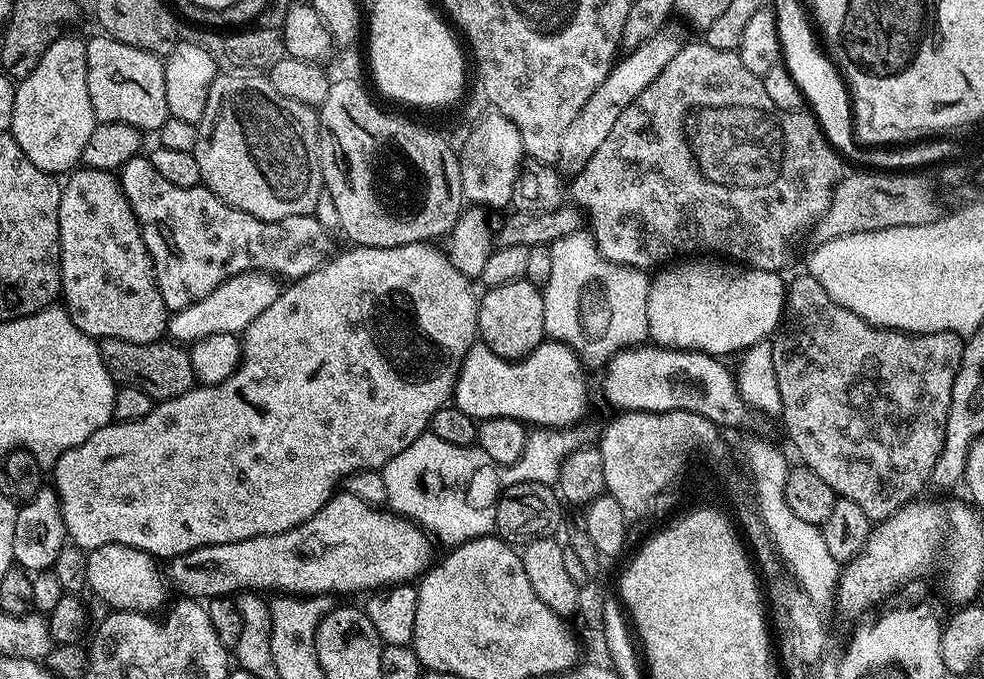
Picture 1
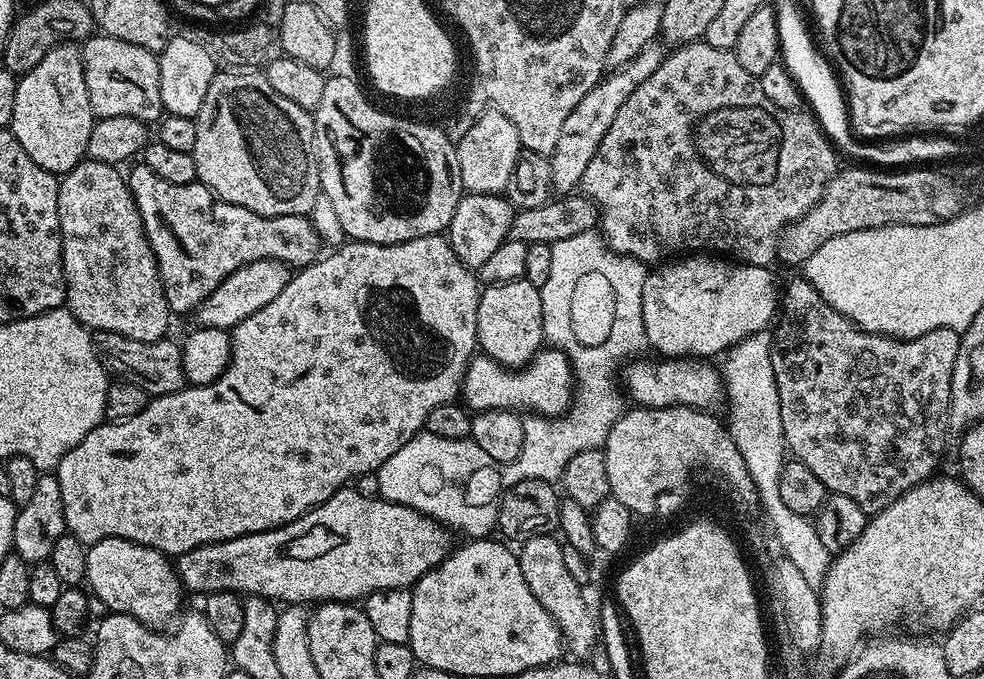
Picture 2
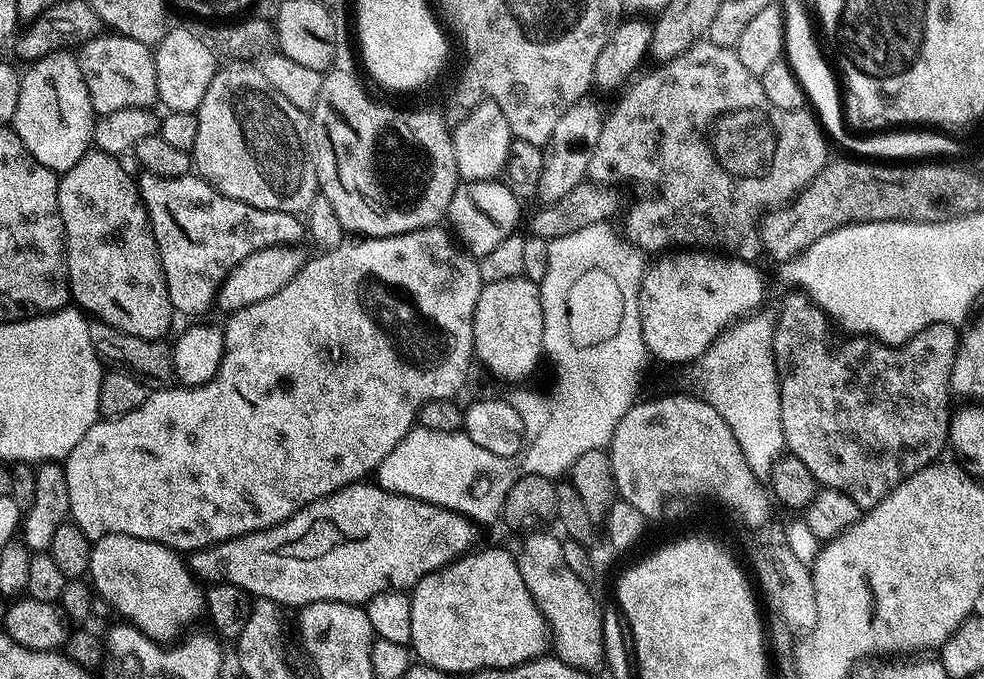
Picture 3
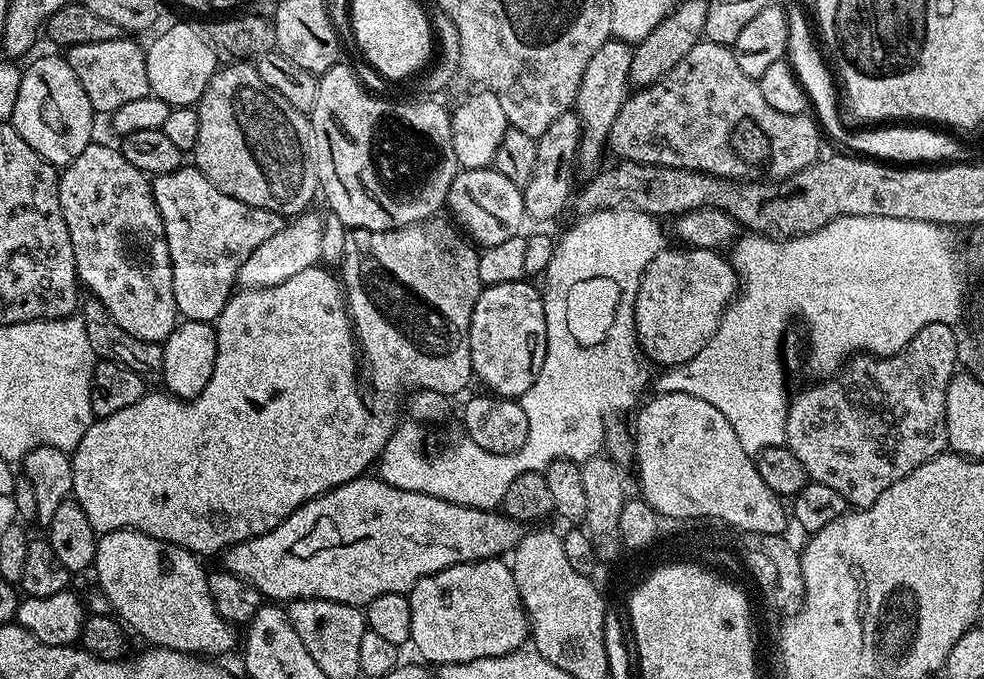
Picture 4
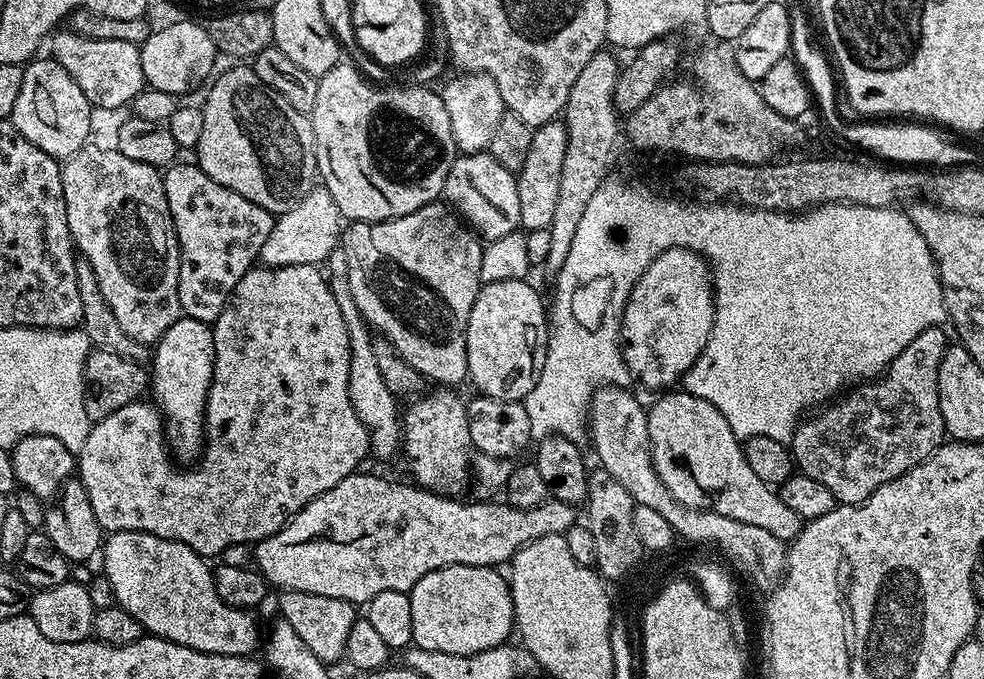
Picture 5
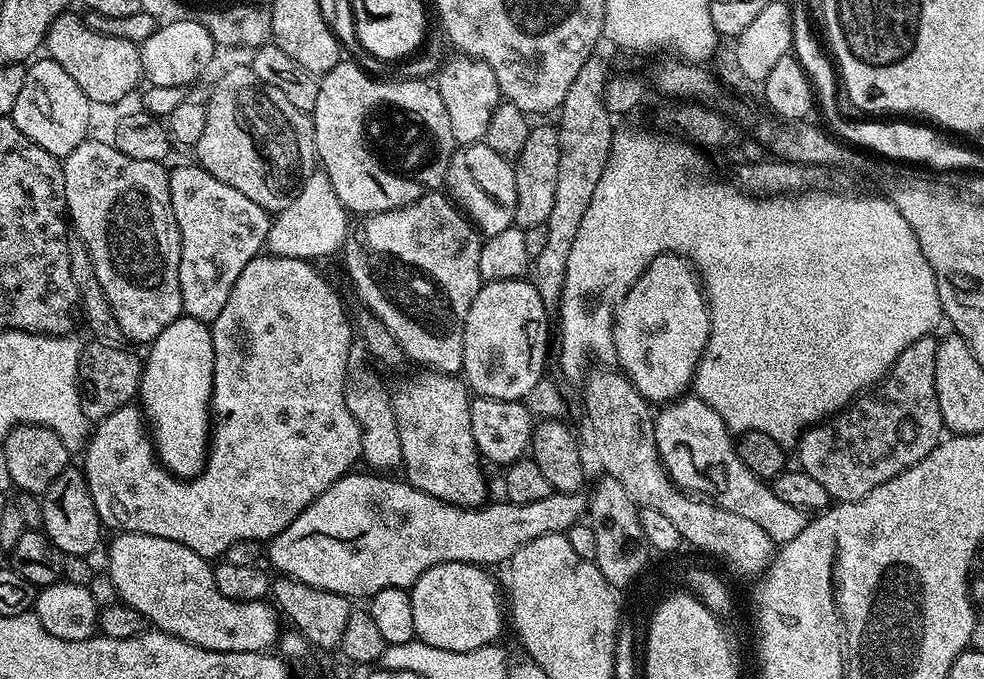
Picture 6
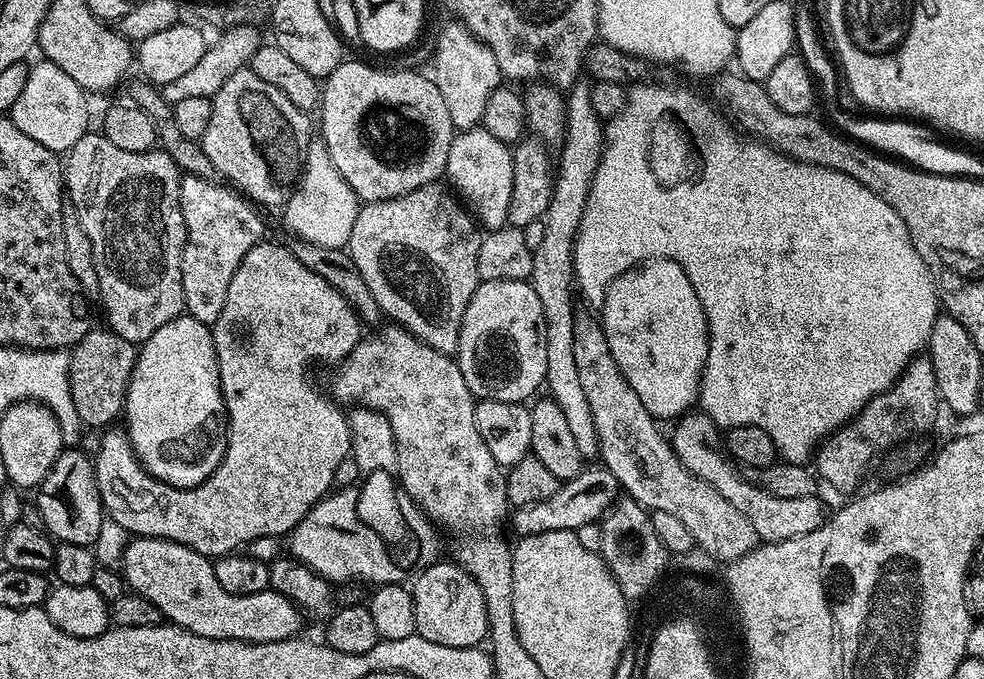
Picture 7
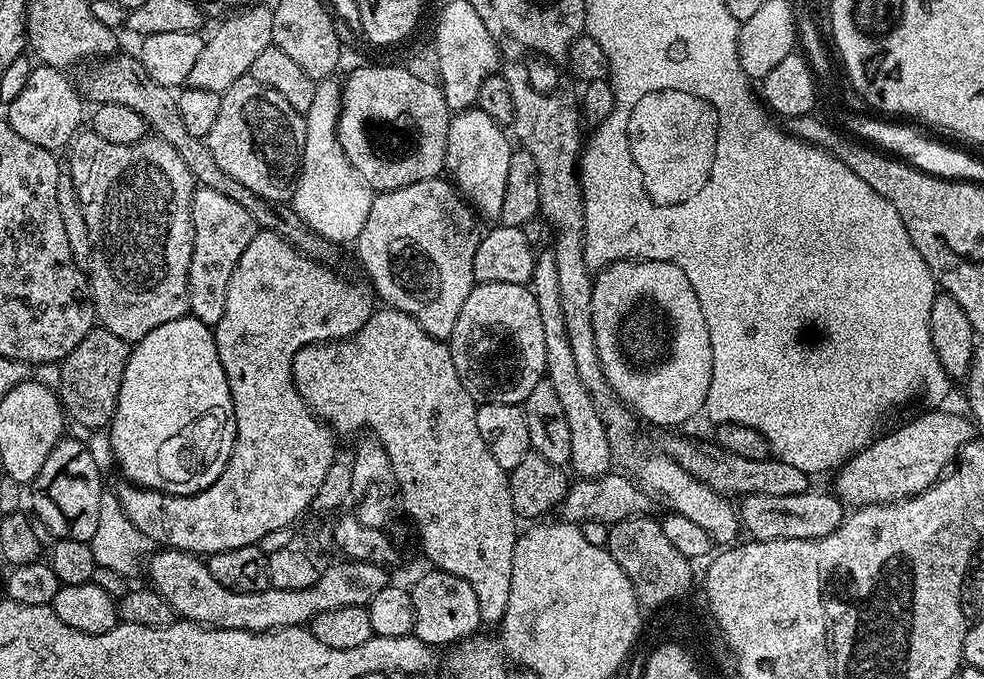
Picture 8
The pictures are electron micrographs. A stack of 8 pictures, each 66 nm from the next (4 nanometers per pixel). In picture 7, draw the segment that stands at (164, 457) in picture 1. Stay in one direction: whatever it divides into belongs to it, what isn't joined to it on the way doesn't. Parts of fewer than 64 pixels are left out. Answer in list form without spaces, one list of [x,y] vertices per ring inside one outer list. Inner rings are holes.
[[[439,183],[427,184],[418,190],[410,190],[410,194],[402,194],[398,198],[379,200],[373,204],[365,203],[354,222],[350,251],[354,258],[354,266],[358,266],[358,270],[362,270],[362,278],[366,278],[366,286],[370,286],[370,294],[374,294],[374,302],[378,302],[381,313],[387,319],[389,316],[392,319],[389,321],[393,325],[406,329],[412,336],[419,338],[420,341],[431,346],[432,349],[451,355],[455,353],[457,348],[462,318],[466,314],[466,306],[470,306],[470,298],[474,294],[474,290],[480,280],[480,275],[478,274],[478,246],[482,239],[482,232],[478,227],[477,221],[470,215],[467,207],[447,187],[444,187],[445,189],[440,187]],[[261,242],[242,258],[242,266],[234,270],[234,278],[230,278],[230,290],[226,290],[226,306],[222,306],[222,314],[218,314],[215,324],[211,325],[212,337],[216,343],[216,357],[218,358],[218,370],[220,371],[220,393],[224,396],[224,410],[226,413],[226,447],[224,449],[224,461],[210,473],[197,488],[175,488],[158,478],[154,478],[144,469],[140,459],[136,456],[132,444],[128,441],[128,433],[124,430],[108,430],[103,433],[100,440],[100,449],[94,452],[94,463],[96,466],[96,481],[98,482],[98,494],[104,504],[104,510],[107,519],[118,522],[125,528],[126,532],[133,537],[139,538],[149,536],[159,540],[169,540],[178,542],[190,550],[209,558],[219,558],[235,553],[243,544],[252,544],[255,540],[264,540],[267,536],[287,537],[293,528],[296,528],[302,522],[302,518],[311,510],[319,500],[328,495],[330,489],[337,483],[336,471],[344,464],[344,459],[349,459],[352,451],[351,444],[351,426],[349,417],[333,402],[333,399],[325,392],[316,392],[310,382],[308,374],[312,364],[318,362],[328,362],[332,365],[340,363],[348,356],[351,350],[360,339],[359,330],[362,330],[360,320],[356,316],[356,311],[314,270],[306,270],[302,262],[290,250],[286,250],[280,244],[267,244]]]

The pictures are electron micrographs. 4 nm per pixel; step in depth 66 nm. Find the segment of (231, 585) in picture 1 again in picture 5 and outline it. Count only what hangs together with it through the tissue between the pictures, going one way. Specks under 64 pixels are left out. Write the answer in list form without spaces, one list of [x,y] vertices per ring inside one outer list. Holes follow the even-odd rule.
[[[357,470],[342,478],[338,486],[326,490],[307,504],[286,527],[255,545],[255,567],[276,590],[322,594],[326,598],[342,598],[357,606],[367,605],[374,594],[382,590],[411,592],[414,585],[426,574],[442,570],[446,566],[507,565],[512,555],[522,546],[547,536],[563,536],[570,526],[578,522],[577,505],[561,500],[546,499],[530,510],[516,508],[513,504],[463,504],[460,498],[442,496],[430,492],[415,483],[399,484],[371,476],[365,470]]]

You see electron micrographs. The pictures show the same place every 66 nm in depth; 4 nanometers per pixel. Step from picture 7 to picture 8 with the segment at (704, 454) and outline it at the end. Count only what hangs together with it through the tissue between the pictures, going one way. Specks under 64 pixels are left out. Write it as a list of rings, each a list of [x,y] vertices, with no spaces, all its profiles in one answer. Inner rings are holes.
[[[809,490],[789,496],[745,496],[738,504],[741,525],[754,540],[813,540],[834,534],[845,518],[846,508],[839,496],[828,492]]]

